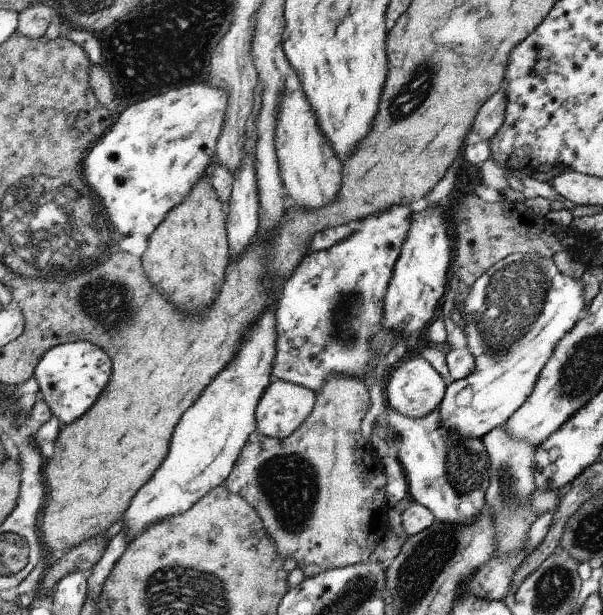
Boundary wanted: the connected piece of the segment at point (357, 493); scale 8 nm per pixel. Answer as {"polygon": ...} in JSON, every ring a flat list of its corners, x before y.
{"polygon":[[344,374,328,376,316,393,316,403,309,418,292,435,283,439,268,438,254,432,246,440,233,472,223,484,231,493,245,497,257,509,266,534,277,545,277,553,296,560,305,578,366,562,387,533,390,506,386,502,386,475,377,451,362,436,360,429,371,404,364,379,348,378]]}

